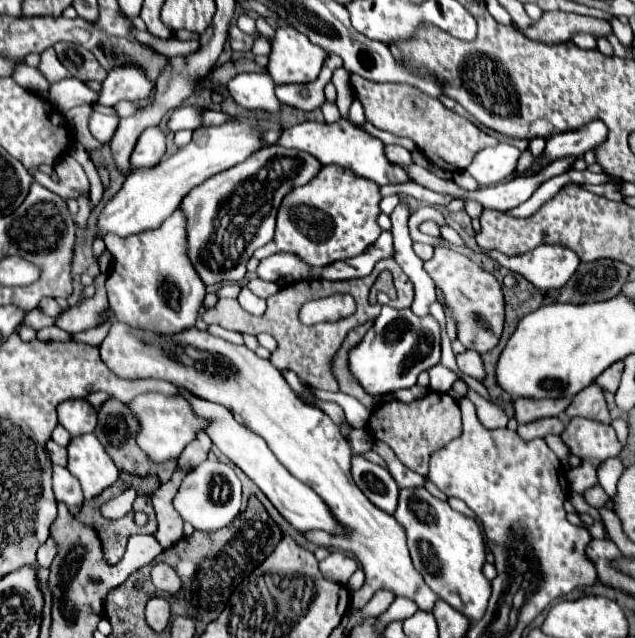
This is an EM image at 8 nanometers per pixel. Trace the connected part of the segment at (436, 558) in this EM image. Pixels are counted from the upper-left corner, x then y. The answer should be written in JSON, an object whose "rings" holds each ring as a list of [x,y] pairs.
{"rings":[[[426,488],[400,490],[394,518],[406,528],[412,564],[422,574],[424,582],[452,608],[462,612],[472,622],[478,622],[486,612],[488,598],[492,594],[490,580],[482,574],[482,566],[486,562],[486,542],[478,522],[454,512]]]}

